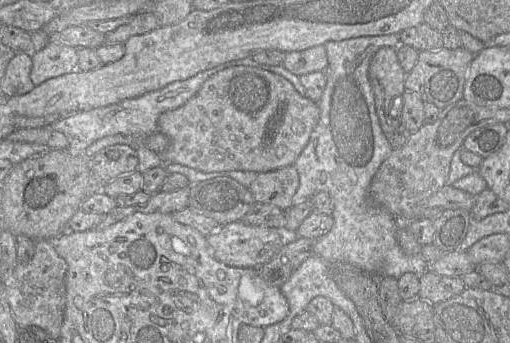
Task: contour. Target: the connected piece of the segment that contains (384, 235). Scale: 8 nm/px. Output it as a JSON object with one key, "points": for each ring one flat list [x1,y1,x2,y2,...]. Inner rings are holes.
{"points":[[398,34,365,36,324,44,328,66,324,72,326,85,316,102,320,111,319,121,293,164,299,176,293,206,322,191,327,192,333,202,333,225,329,232,315,240,310,253,332,264,353,265,376,278,390,276,398,279,405,273,421,276,429,268,421,253,406,255,399,246,396,240,399,229,397,219,369,201,371,181,393,150,376,114,369,65,379,49,397,48,399,45]]}

